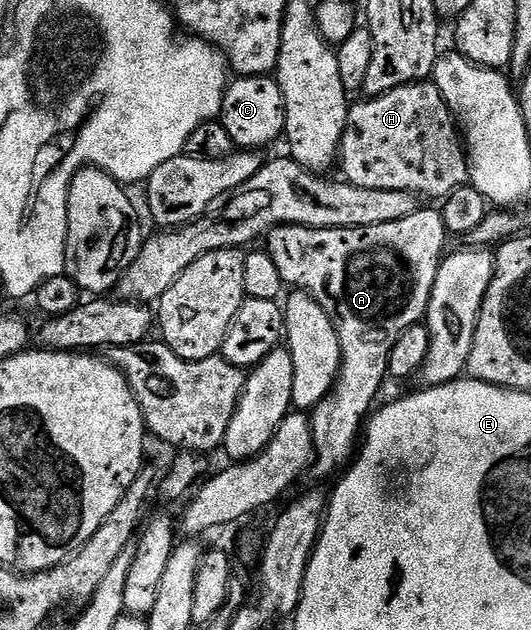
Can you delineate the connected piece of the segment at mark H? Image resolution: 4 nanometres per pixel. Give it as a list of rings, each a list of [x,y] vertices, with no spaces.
[[[422,81],[420,83],[408,83],[399,89],[391,89],[391,93],[383,93],[372,97],[362,98],[362,103],[354,102],[349,108],[349,116],[347,117],[347,125],[345,132],[341,138],[341,150],[339,152],[339,168],[344,178],[351,185],[362,187],[363,189],[375,189],[376,191],[406,191],[412,195],[425,199],[437,199],[443,201],[455,189],[466,186],[469,183],[469,161],[465,154],[463,140],[454,119],[451,109],[447,105],[447,101],[443,97],[443,93],[431,81]]]

